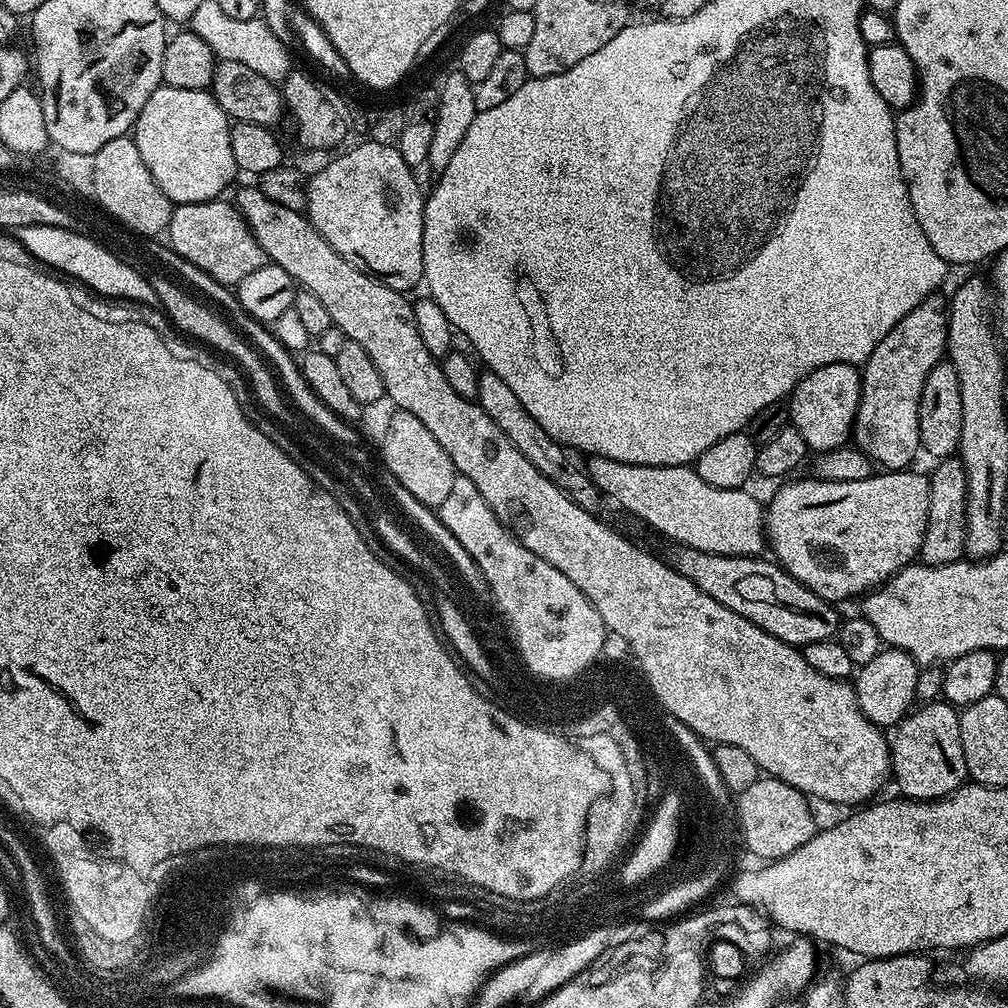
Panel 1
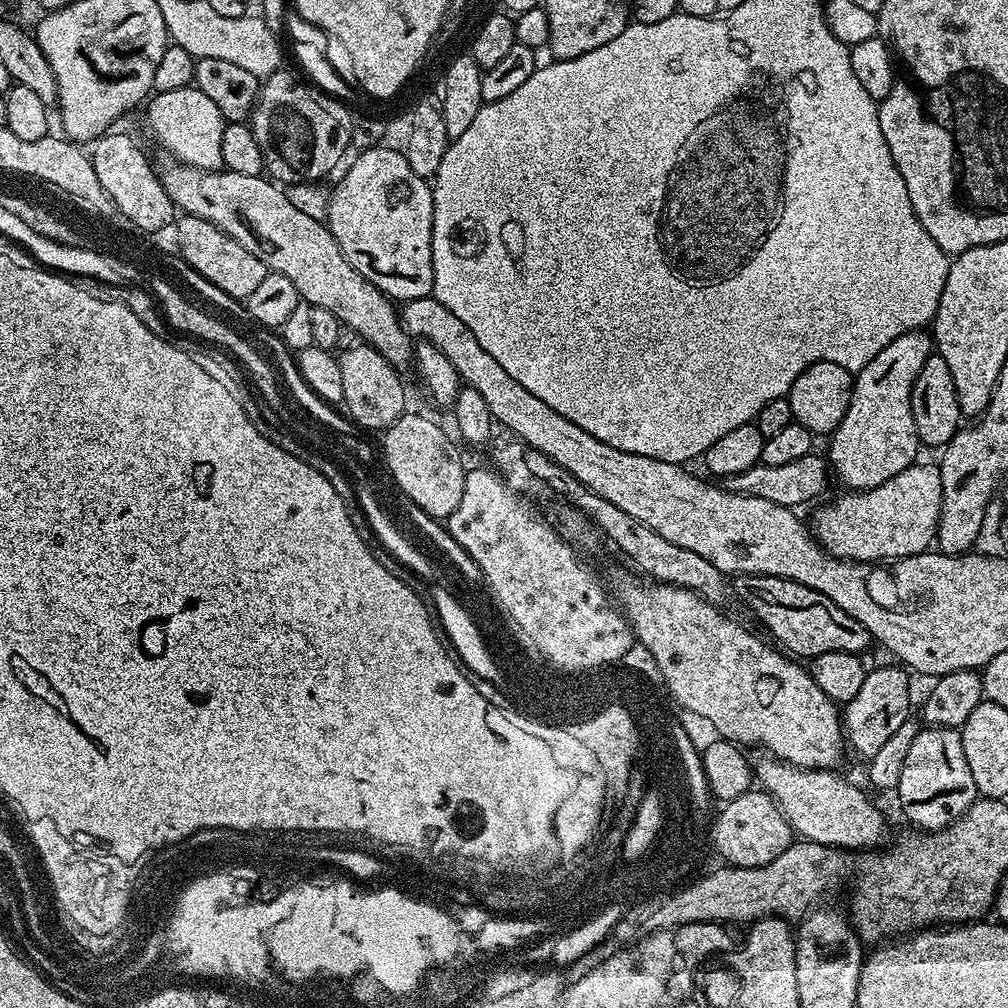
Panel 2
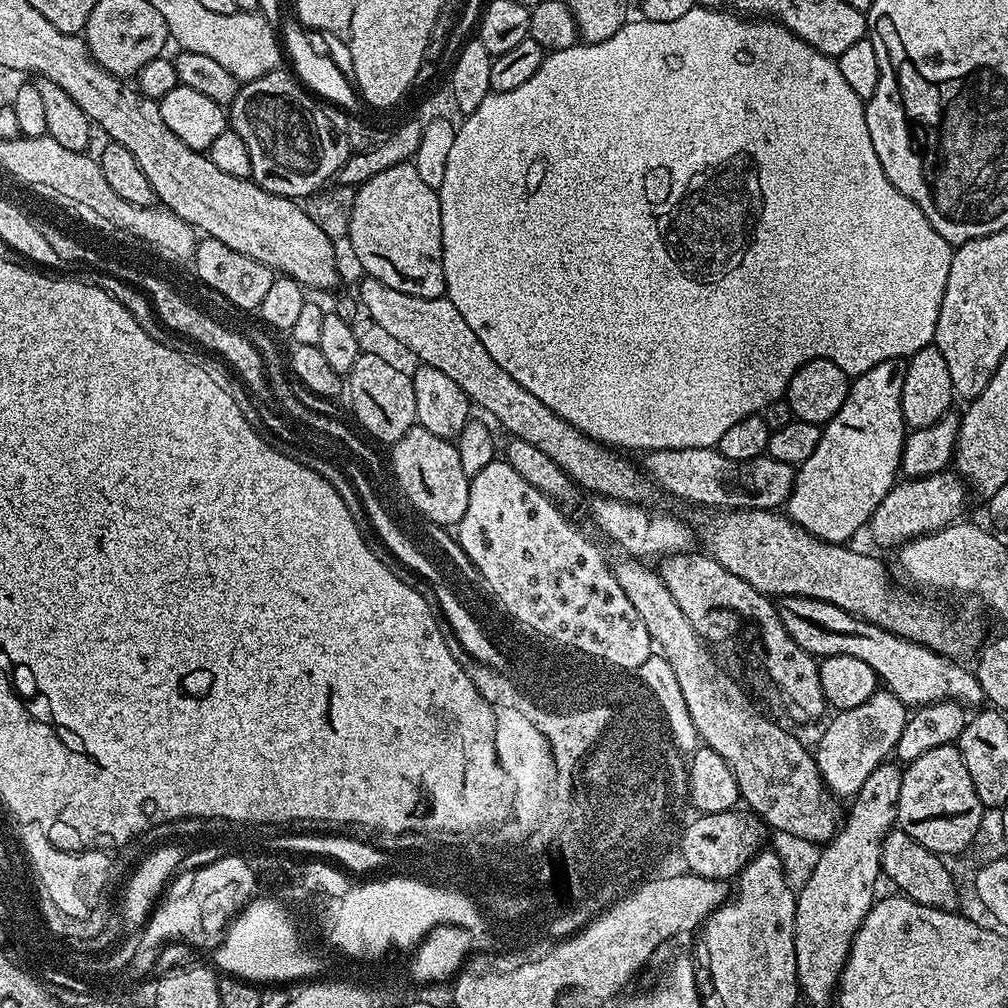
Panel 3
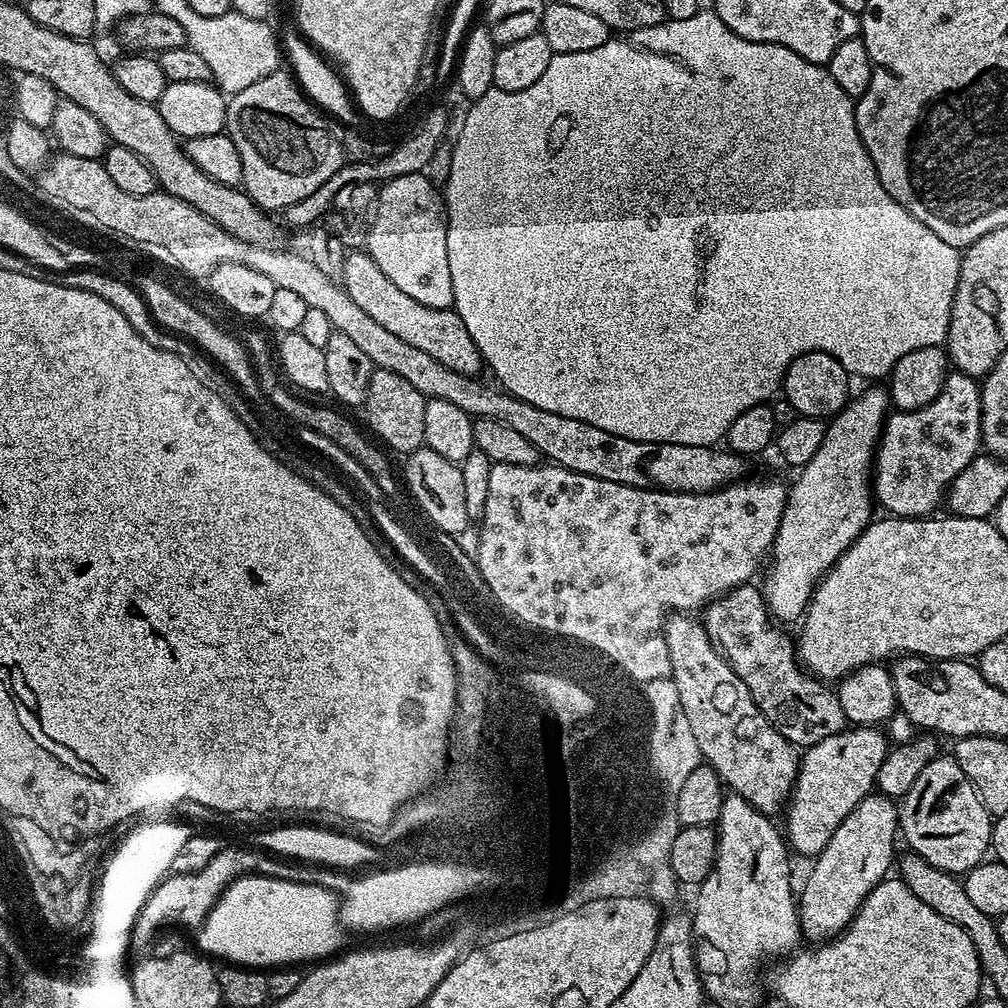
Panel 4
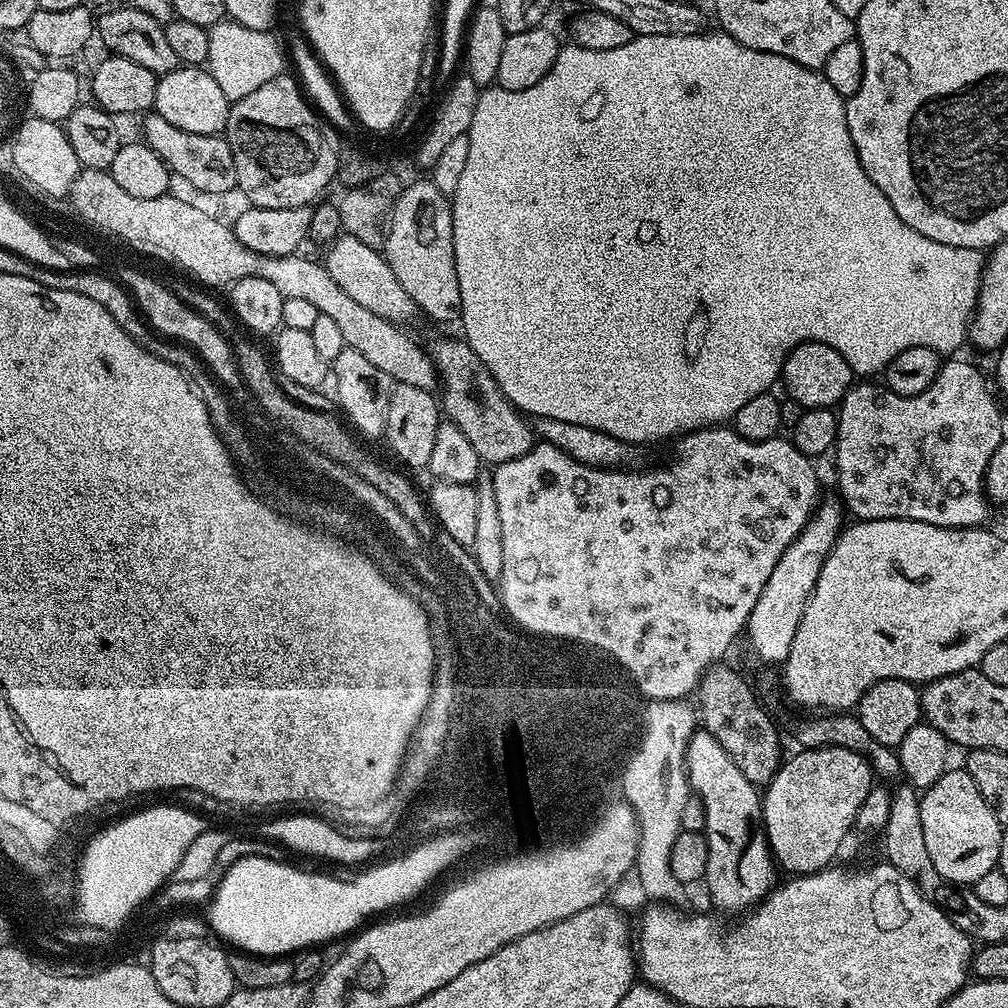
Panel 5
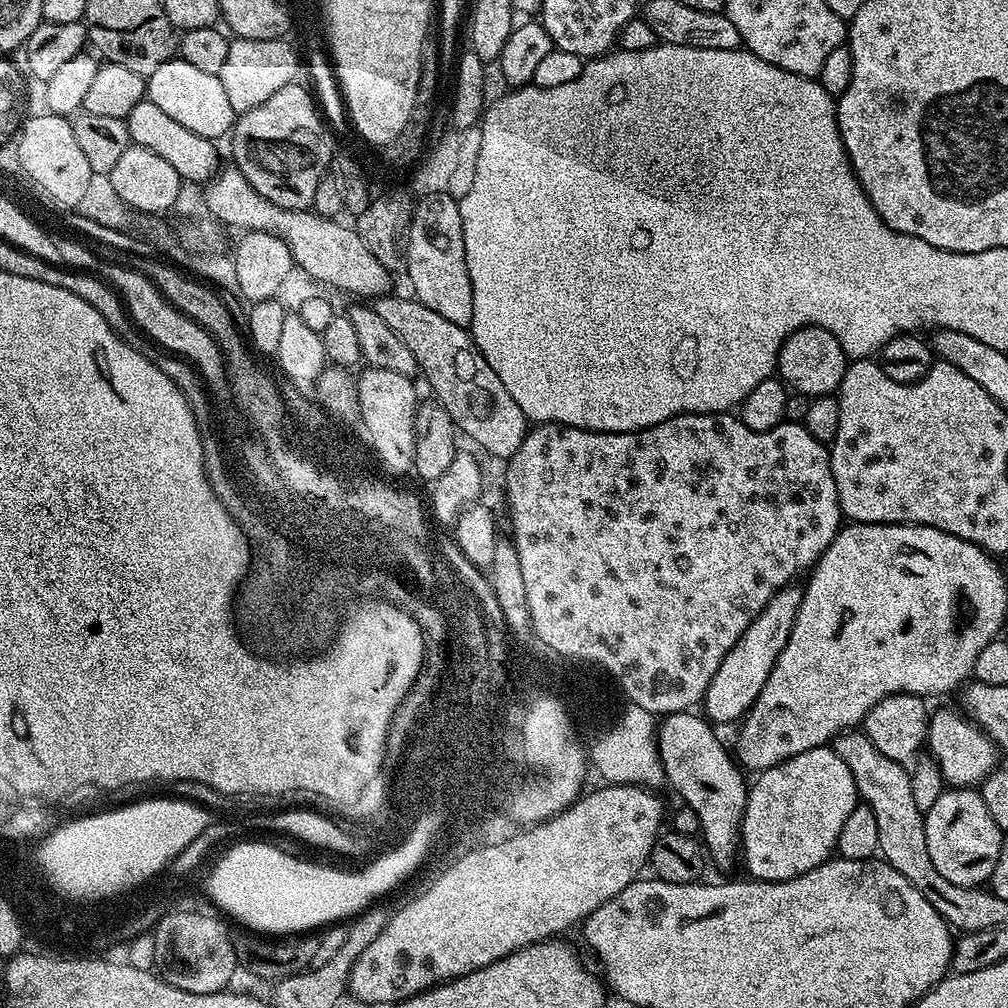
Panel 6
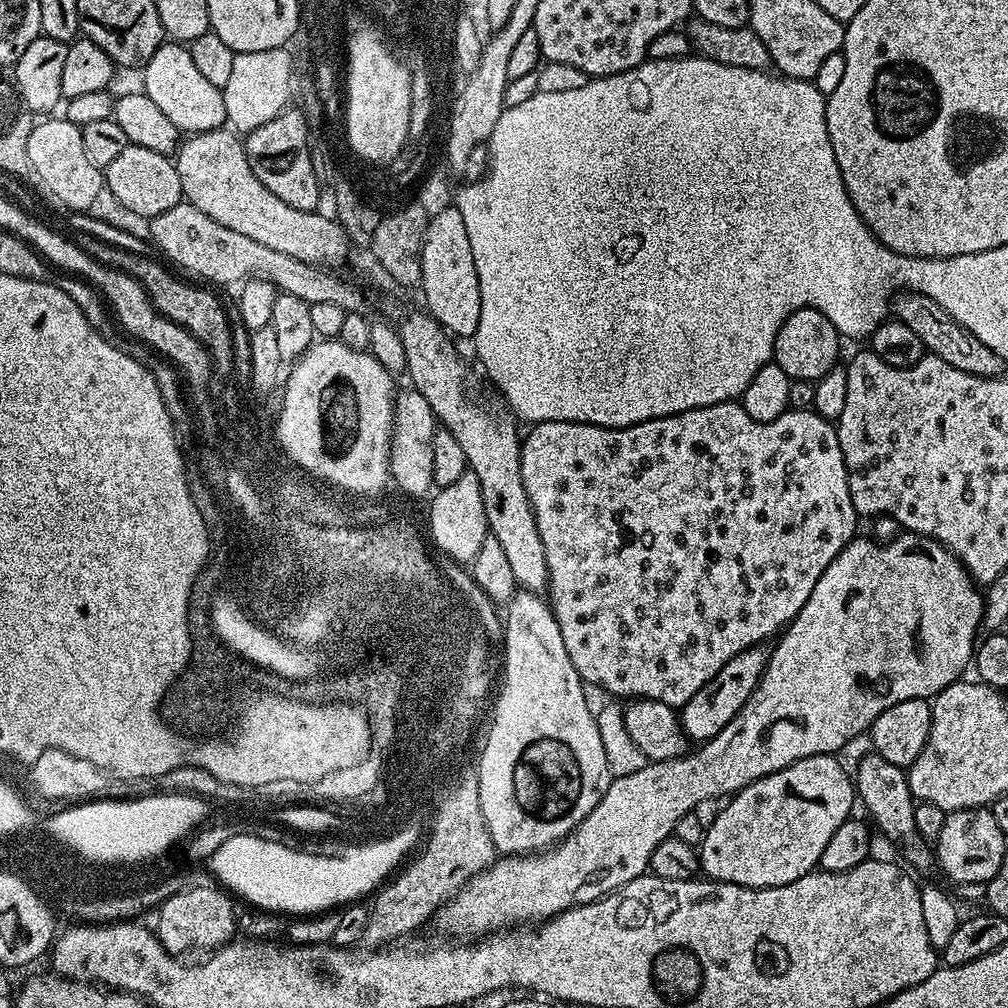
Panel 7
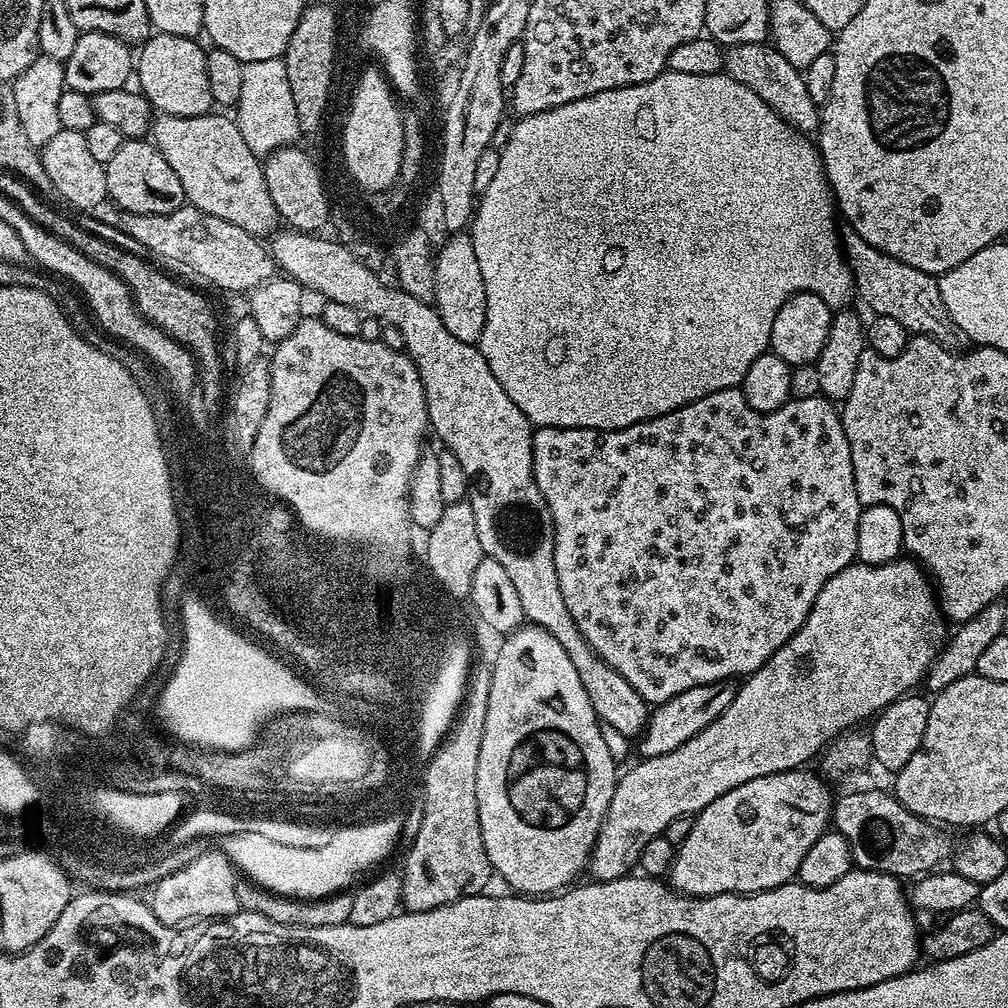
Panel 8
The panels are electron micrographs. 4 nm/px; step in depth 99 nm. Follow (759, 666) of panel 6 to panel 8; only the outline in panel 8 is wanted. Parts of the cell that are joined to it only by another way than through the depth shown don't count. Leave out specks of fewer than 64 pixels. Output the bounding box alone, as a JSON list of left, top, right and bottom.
[638,680,737,758]

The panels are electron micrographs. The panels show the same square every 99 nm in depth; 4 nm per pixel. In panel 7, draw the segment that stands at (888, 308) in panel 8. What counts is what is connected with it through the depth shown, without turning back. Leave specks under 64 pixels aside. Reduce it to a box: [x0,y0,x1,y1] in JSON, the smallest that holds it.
[894,291,1006,376]

